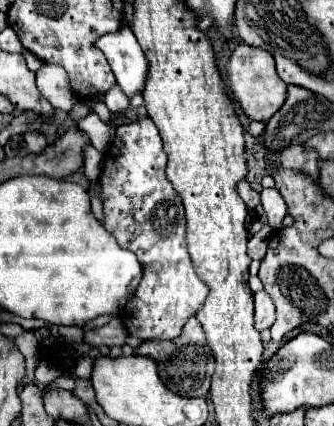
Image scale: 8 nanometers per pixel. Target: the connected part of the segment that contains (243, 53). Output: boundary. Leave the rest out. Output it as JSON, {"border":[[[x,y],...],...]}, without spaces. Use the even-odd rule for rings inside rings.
{"border":[[[240,43],[228,61],[228,79],[236,101],[240,103],[244,113],[254,121],[268,121],[286,101],[288,85],[278,77],[274,57],[264,49]]]}

